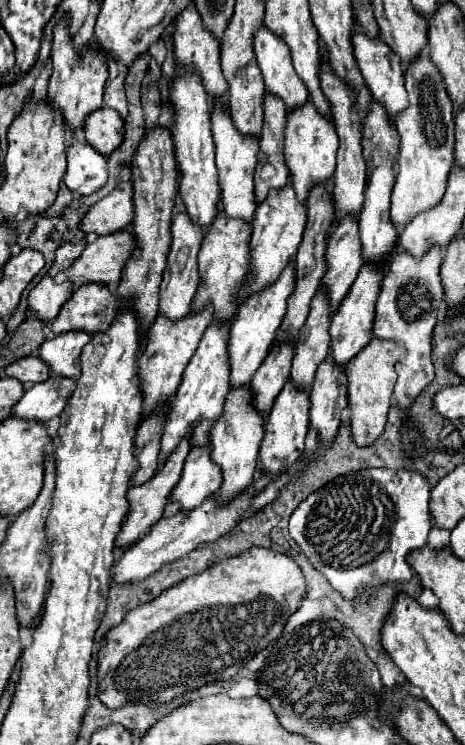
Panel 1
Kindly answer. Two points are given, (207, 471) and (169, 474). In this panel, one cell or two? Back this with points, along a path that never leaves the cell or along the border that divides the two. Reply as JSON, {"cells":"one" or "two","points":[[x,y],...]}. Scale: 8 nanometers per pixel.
{"cells":"two","points":[[169,500],[173,488],[178,484],[178,481],[180,480],[180,475],[184,466],[184,461],[187,457],[187,454],[190,452],[191,447]]}

